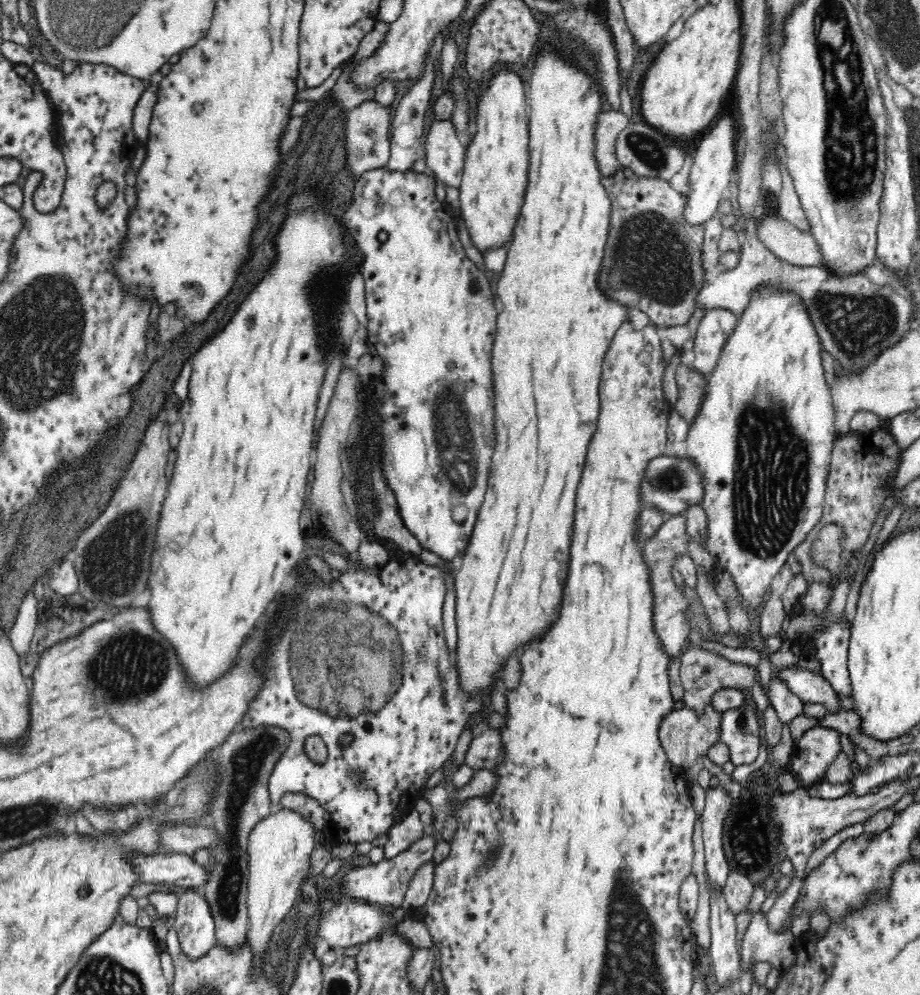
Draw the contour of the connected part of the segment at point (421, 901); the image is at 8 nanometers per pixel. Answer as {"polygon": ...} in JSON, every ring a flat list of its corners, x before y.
{"polygon":[[433,861,424,863,415,878,411,880,411,886,408,887,402,900,401,907,409,916,426,904,435,879,435,867]]}

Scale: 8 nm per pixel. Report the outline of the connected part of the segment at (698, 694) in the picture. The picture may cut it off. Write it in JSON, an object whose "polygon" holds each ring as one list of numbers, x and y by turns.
{"polygon":[[688,648,682,654,680,662,680,679,684,687,683,702,684,706,694,709,696,713,702,713,706,704,710,704,712,697,720,690,732,688,750,692,754,682,756,682,756,667,746,666,746,664,734,664,720,654,706,650,706,648]]}

